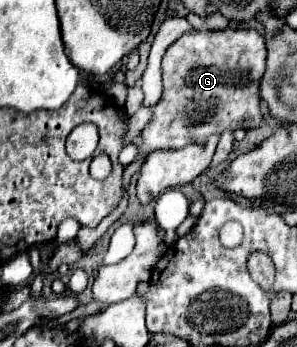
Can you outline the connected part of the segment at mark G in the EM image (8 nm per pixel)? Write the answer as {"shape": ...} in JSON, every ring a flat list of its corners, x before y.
{"shape":[[244,27,222,31,192,31,176,39,162,57,162,97,150,107,152,121,140,133,138,153,152,153,162,149,182,149,190,143,204,143,210,135,222,135,224,131,252,131,264,121,260,109,260,81,266,71,266,41,260,31]]}

